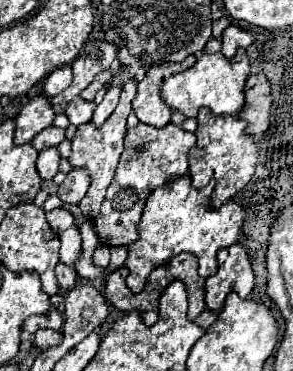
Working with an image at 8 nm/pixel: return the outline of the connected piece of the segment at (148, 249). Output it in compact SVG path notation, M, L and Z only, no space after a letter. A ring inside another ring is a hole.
M183 175L171 181L169 185L157 187L149 195L139 221L139 239L129 245L129 257L125 261L125 267L129 269L127 287L133 293L143 291L147 277L155 267L167 263L171 257L183 251L193 253L199 259L201 277L211 277L217 273L217 251L239 241L247 211L235 199L223 203L219 209L211 209L211 193L211 185L195 189L191 187L189 175Z

